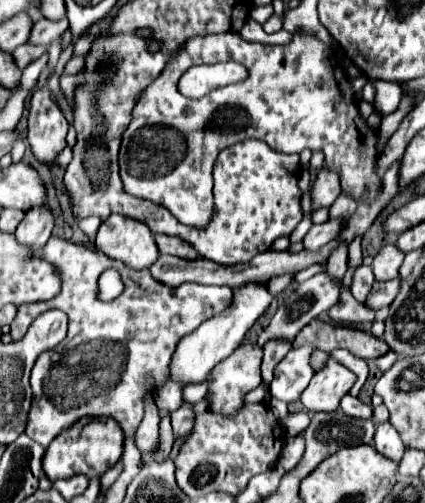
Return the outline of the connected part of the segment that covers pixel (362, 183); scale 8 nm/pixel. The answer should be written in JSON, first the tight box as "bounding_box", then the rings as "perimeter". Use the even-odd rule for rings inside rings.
{"bounding_box":[118,32,380,228],"perimeter":[[[232,32],[212,34],[204,38],[188,38],[184,50],[180,50],[180,54],[172,54],[170,62],[160,72],[160,76],[136,100],[136,106],[132,110],[132,122],[122,136],[122,146],[120,146],[120,156],[118,156],[120,178],[124,184],[124,190],[130,196],[144,198],[144,200],[164,206],[184,226],[204,228],[208,226],[208,220],[212,220],[216,212],[214,198],[212,198],[212,166],[218,152],[228,146],[228,138],[230,142],[256,138],[256,140],[266,142],[272,150],[284,152],[284,154],[300,154],[304,148],[322,150],[326,154],[326,168],[340,172],[342,190],[350,192],[356,200],[360,198],[370,200],[370,198],[376,198],[380,190],[380,180],[374,174],[374,162],[378,158],[376,136],[378,132],[372,132],[366,120],[360,118],[358,108],[354,104],[352,86],[340,72],[340,66],[334,60],[332,48],[320,42],[316,36],[294,34],[294,40],[286,46],[268,46],[268,44],[258,44],[258,42],[246,42],[238,34],[232,34]],[[230,60],[244,64],[250,72],[250,78],[246,78],[244,82],[228,84],[224,88],[216,88],[198,100],[186,98],[178,92],[178,80],[188,70],[188,64],[218,64],[218,62],[230,62]],[[148,134],[152,134],[154,138],[148,140],[146,138]],[[170,134],[180,134],[184,138],[166,140],[170,138]]]}

